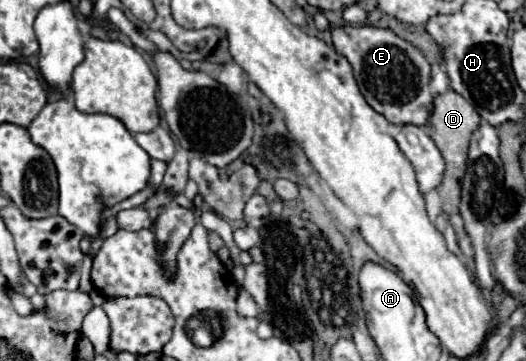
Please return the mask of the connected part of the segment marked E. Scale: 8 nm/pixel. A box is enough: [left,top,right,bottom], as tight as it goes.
[331,25,435,125]

